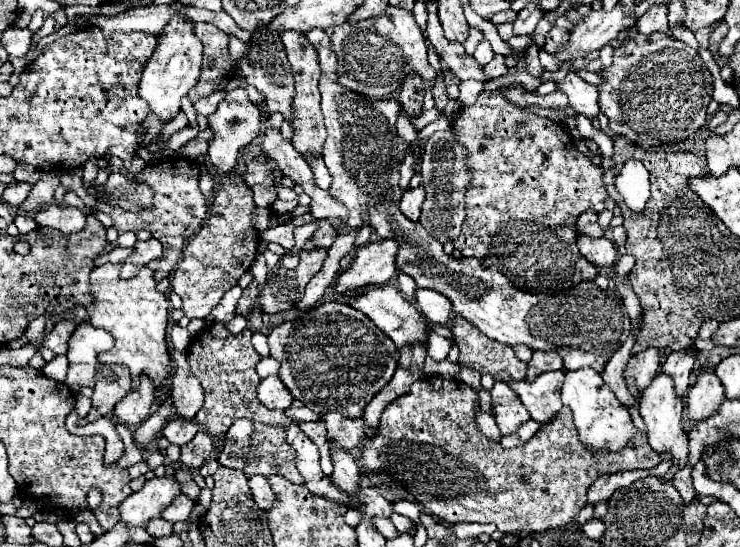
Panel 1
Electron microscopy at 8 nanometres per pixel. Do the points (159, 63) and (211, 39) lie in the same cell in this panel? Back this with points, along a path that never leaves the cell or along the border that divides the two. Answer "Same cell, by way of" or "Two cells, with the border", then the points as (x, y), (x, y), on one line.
Two cells, with the border (188, 95), (190, 93), (190, 90), (198, 83), (201, 65), (203, 64), (203, 46), (202, 43), (196, 38), (196, 35), (194, 34), (193, 25)

